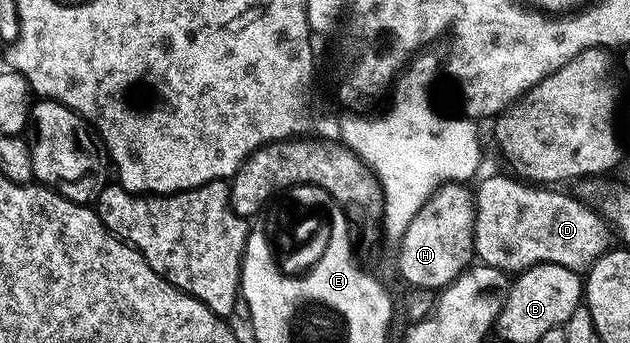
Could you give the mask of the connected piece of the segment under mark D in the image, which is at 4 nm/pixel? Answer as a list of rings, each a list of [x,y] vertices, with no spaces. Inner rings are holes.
[[[514,175],[487,176],[474,189],[475,255],[490,268],[500,268],[508,274],[518,274],[538,264],[556,264],[580,274],[586,273],[603,253],[612,247],[613,232],[608,221],[594,207],[586,208],[579,200],[551,186],[536,186]]]

